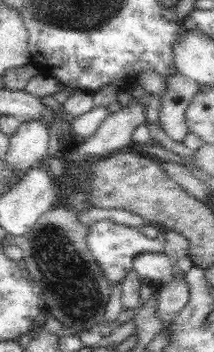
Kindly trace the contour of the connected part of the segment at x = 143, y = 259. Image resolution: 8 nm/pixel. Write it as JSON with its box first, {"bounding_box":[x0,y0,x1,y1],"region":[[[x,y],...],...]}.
{"bounding_box":[132,252,174,285],"region":[[[139,252],[133,256],[132,266],[143,281],[158,280],[164,285],[174,280],[174,265],[164,253]]]}

